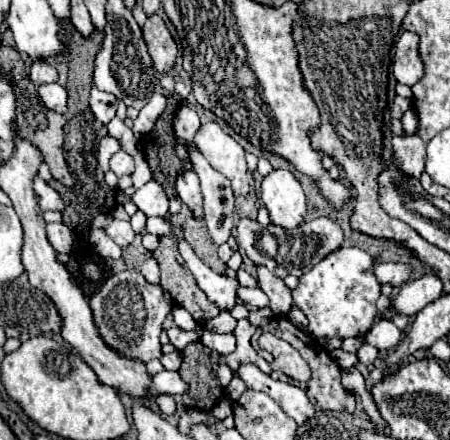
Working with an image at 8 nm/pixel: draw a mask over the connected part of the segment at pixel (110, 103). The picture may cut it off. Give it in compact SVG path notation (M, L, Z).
M93 86L91 90L91 100L89 100L89 108L95 114L95 118L103 124L109 124L115 118L115 110L117 110L117 98L109 92L101 92L97 86Z

